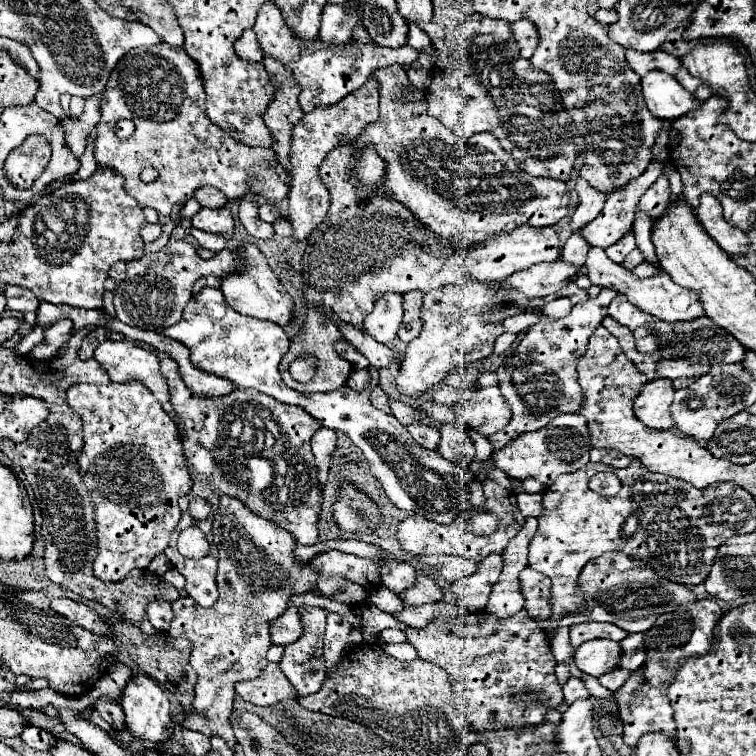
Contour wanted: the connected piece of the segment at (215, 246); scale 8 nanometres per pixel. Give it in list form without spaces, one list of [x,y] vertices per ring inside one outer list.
[[[192,227],[192,235],[194,235],[194,239],[198,241],[198,245],[200,245],[200,247],[204,247],[204,249],[210,249],[210,251],[220,251],[220,249],[226,249],[226,247],[228,247],[228,241],[226,241],[222,235],[206,233],[206,231],[194,229],[194,227]]]

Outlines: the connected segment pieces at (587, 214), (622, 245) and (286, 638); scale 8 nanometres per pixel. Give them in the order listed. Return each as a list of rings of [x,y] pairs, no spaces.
[[[578,179],[576,191],[578,191],[578,197],[580,197],[580,205],[572,213],[572,221],[570,221],[572,231],[580,231],[586,223],[590,223],[594,217],[598,217],[602,207],[604,207],[604,203],[606,203],[606,195],[596,191],[584,179]]]
[[[626,235],[626,237],[622,237],[620,243],[614,243],[612,247],[608,247],[608,249],[606,249],[606,255],[608,255],[612,261],[616,261],[618,265],[622,265],[624,259],[626,259],[626,255],[628,255],[634,247],[636,247],[634,235]]]
[[[290,607],[270,625],[270,635],[274,645],[288,645],[294,643],[302,635],[302,621],[296,607]]]

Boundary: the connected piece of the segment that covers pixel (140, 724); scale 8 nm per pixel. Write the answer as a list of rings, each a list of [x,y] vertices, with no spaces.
[[[136,675],[128,681],[124,687],[124,697],[122,697],[122,709],[124,709],[124,721],[126,721],[126,731],[136,739],[136,741],[152,741],[160,743],[172,737],[172,717],[170,717],[170,703],[164,693],[164,689],[150,677],[146,675]]]

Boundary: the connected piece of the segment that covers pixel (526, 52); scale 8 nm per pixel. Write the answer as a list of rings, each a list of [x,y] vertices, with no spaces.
[[[520,19],[516,23],[512,23],[512,31],[514,31],[514,37],[518,41],[518,47],[520,47],[520,55],[524,59],[530,59],[538,47],[538,31],[536,27],[528,21],[528,19]]]

